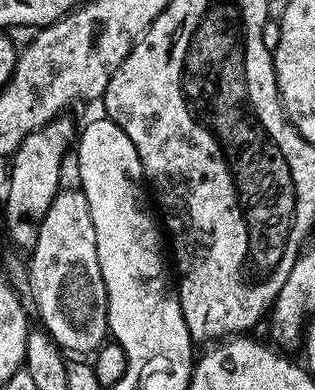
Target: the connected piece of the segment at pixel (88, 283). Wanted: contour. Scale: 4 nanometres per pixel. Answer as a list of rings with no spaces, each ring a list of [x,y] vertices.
[[[81,190],[59,191],[54,197],[44,222],[38,228],[34,251],[28,256],[28,289],[34,295],[41,327],[58,343],[58,347],[70,354],[93,354],[107,343],[108,302],[104,278],[100,274],[100,258],[96,258],[96,230],[92,227],[92,210],[88,210],[88,198]]]

